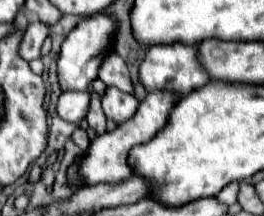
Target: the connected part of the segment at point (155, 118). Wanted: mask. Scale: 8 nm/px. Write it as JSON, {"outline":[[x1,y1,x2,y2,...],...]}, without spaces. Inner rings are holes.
{"outline":[[148,93,146,99,140,103,138,107,138,113,118,125,114,131,106,131,102,135,98,135,88,151,84,155,80,155,66,171,66,179,68,183,72,185,98,185,98,183,118,183,118,181,124,181,132,175,128,163,126,163,126,157,128,157,128,151,134,147,134,145,142,145,146,141,150,141,166,123,168,119,168,113,174,105,174,95,172,93]]}

